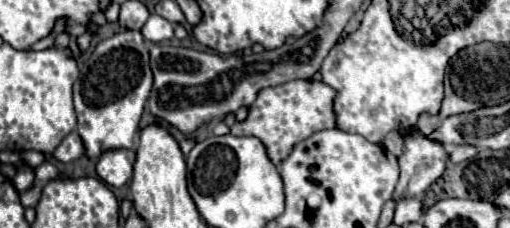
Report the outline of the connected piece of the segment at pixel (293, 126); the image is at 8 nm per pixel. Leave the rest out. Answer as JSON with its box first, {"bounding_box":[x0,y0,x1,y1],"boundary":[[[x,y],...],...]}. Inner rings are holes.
{"bounding_box":[231,81,335,165],"boundary":[[[289,81],[277,87],[267,87],[249,107],[247,119],[231,127],[231,135],[257,137],[265,145],[273,165],[279,165],[291,153],[295,143],[317,131],[335,127],[335,113],[331,113],[333,97],[335,91],[329,85],[323,85],[323,81]]]}

